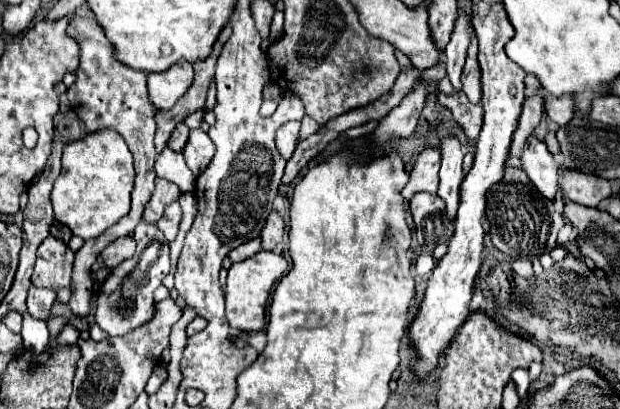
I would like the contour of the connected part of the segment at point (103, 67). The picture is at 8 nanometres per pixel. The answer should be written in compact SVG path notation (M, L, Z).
M74 17L68 23L66 33L70 37L74 37L80 45L80 65L76 69L78 79L68 89L68 101L70 101L72 109L76 111L76 115L80 117L80 121L86 125L86 129L90 133L98 131L98 129L104 129L104 127L110 127L110 129L118 131L124 137L126 145L130 147L130 153L134 155L134 169L136 169L136 185L134 185L134 191L132 191L130 213L126 217L122 217L116 225L106 229L106 233L102 233L102 237L94 237L94 239L86 241L82 245L82 249L76 253L74 283L72 283L74 295L72 295L68 305L76 315L88 315L88 311L90 311L90 289L92 289L90 265L96 261L96 257L100 255L100 251L106 245L110 245L118 237L126 237L134 231L134 227L142 219L144 205L152 197L154 179L156 179L156 173L154 173L154 159L156 159L154 131L156 131L156 123L154 123L154 107L152 107L152 103L148 99L148 93L146 93L146 75L142 71L126 69L126 65L118 65L118 61L114 61L110 41L106 41L102 29L98 29L94 17Z

